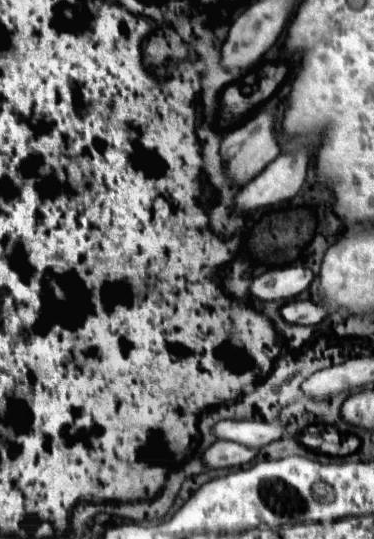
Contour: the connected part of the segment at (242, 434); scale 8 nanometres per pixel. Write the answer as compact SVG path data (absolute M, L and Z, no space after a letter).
M219 420L213 426L217 440L229 440L247 448L263 448L281 438L281 426L261 420Z

